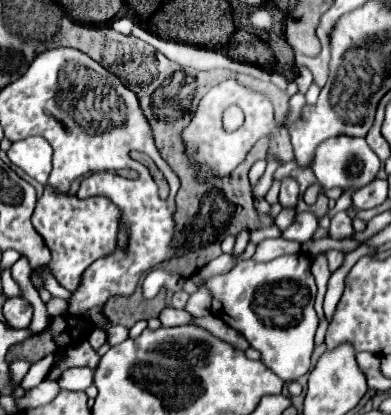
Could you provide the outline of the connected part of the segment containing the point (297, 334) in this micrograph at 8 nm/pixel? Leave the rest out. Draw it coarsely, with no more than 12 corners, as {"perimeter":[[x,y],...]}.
{"perimeter":[[306,254],[240,260],[194,284],[284,382],[310,370],[318,316]]}

